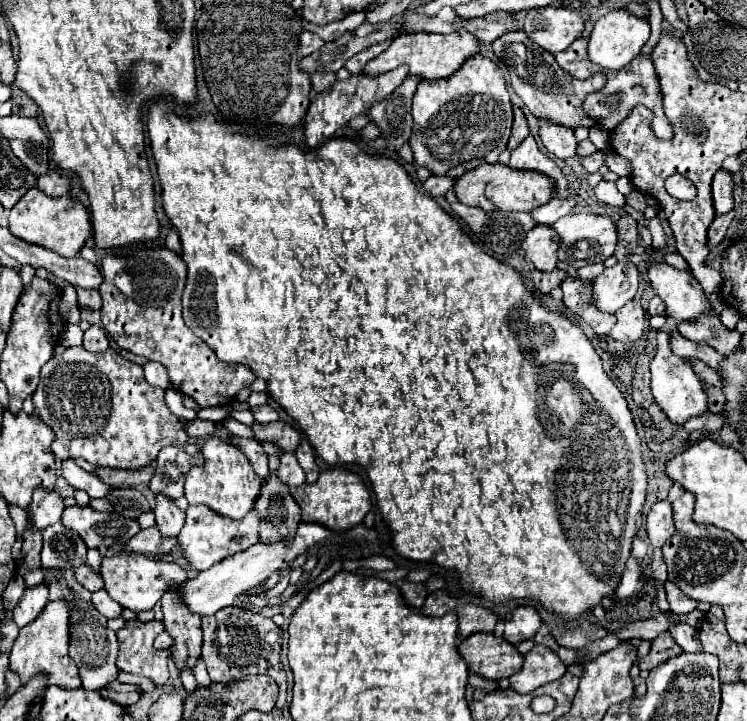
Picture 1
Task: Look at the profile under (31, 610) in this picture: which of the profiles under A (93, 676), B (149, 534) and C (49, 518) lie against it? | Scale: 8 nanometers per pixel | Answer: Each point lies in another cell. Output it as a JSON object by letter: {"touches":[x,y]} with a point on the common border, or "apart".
{"A":{"touches":[47,591]},"B":"apart","C":"apart"}

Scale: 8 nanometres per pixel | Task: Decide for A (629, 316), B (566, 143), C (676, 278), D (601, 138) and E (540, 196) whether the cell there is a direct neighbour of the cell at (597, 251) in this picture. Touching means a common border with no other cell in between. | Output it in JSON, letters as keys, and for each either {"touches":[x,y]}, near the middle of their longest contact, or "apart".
{"A":"apart","B":"apart","C":"apart","D":"apart","E":"apart"}

